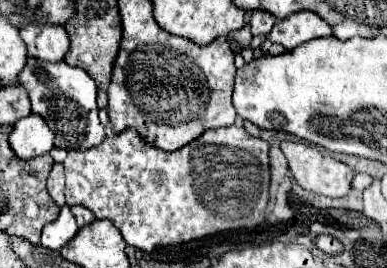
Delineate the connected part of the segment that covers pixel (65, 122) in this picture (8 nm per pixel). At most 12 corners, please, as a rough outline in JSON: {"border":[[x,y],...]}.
{"border":[[29,57],[19,85],[55,147],[105,139],[97,87],[65,61]]}

